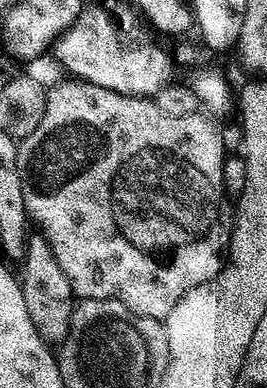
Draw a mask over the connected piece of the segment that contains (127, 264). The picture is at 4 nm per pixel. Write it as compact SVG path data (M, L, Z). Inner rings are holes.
M66 78L63 84L58 84L49 89L46 93L46 105L44 106L44 114L37 123L36 128L30 134L20 140L17 145L18 149L18 180L22 183L22 203L26 208L27 217L31 221L38 223L37 231L45 238L48 246L52 250L52 254L56 258L56 262L60 262L60 270L64 270L64 274L68 278L68 282L72 286L75 297L82 300L119 300L125 308L131 308L137 316L147 316L159 322L165 321L168 314L172 314L172 310L176 310L176 302L180 302L180 298L184 298L196 286L200 286L204 282L208 282L216 273L222 271L224 257L227 255L230 246L230 234L232 231L232 204L226 195L226 187L224 186L224 174L222 167L228 155L226 144L222 141L222 136L218 133L218 128L203 114L195 114L192 116L172 116L164 114L164 110L160 110L157 102L150 98L141 96L126 96L124 93L114 92L111 89L102 88L100 85L77 82L75 79Z

